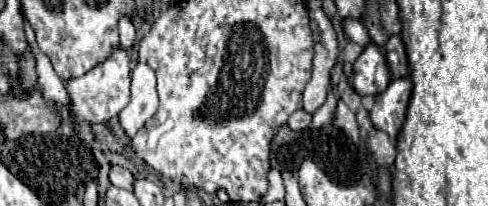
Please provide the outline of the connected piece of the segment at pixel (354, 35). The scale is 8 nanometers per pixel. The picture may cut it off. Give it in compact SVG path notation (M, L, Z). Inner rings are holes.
M345 17L345 19L343 19L343 31L345 31L345 35L347 35L351 41L355 41L355 43L359 43L359 45L371 43L371 39L369 39L369 35L367 35L367 31L365 31L365 27L363 27L363 23L361 23L359 19Z

